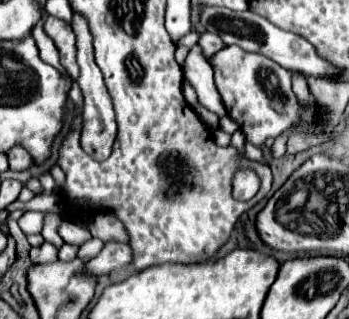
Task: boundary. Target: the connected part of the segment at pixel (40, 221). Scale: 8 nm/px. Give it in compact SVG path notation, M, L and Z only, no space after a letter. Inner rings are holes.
M26 211L26 214L18 220L20 228L26 232L26 234L40 234L42 232L42 226L44 226L44 212L39 211Z

